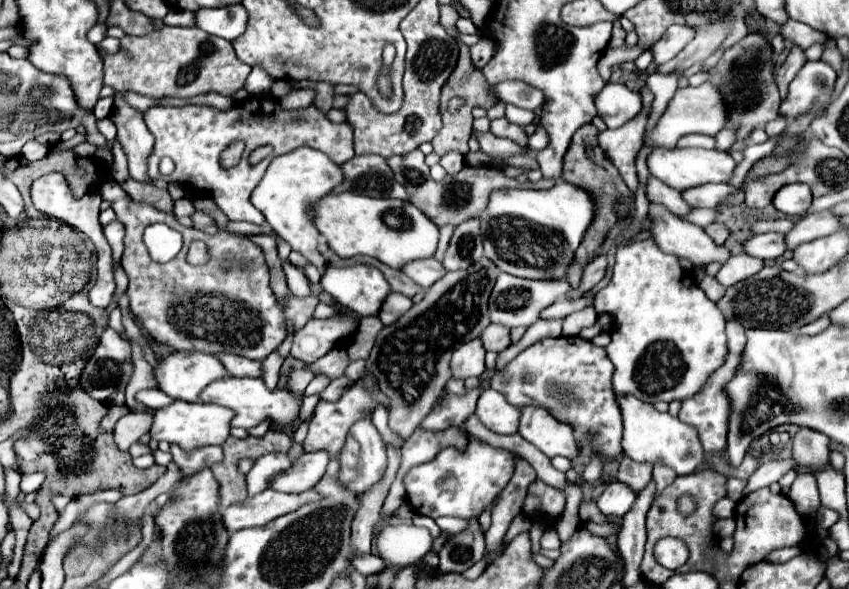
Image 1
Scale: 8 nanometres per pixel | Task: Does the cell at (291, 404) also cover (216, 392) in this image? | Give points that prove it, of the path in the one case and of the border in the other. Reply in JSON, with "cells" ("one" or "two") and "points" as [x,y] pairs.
{"cells":"one","points":[[278,397]]}

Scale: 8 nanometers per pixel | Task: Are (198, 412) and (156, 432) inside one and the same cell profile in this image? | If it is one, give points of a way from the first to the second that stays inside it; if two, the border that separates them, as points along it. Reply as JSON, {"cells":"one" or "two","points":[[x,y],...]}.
{"cells":"one","points":[[165,421]]}

